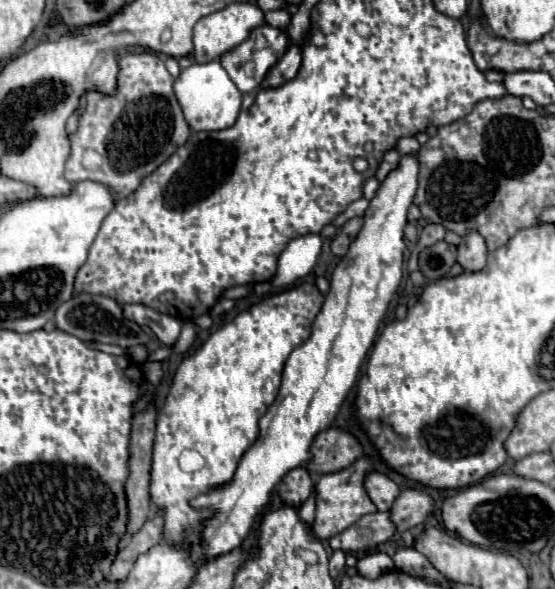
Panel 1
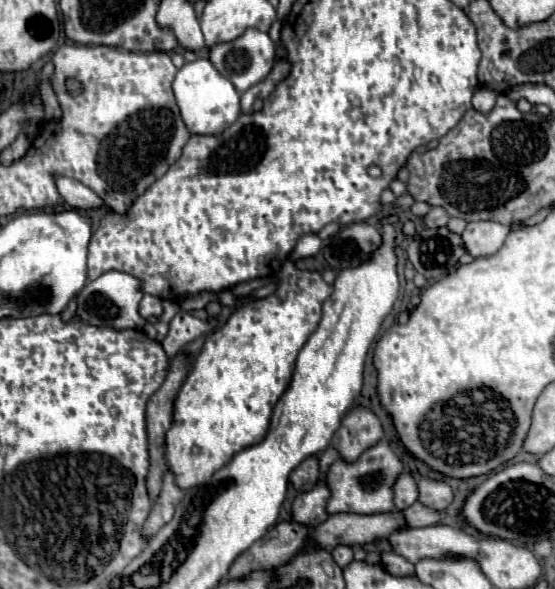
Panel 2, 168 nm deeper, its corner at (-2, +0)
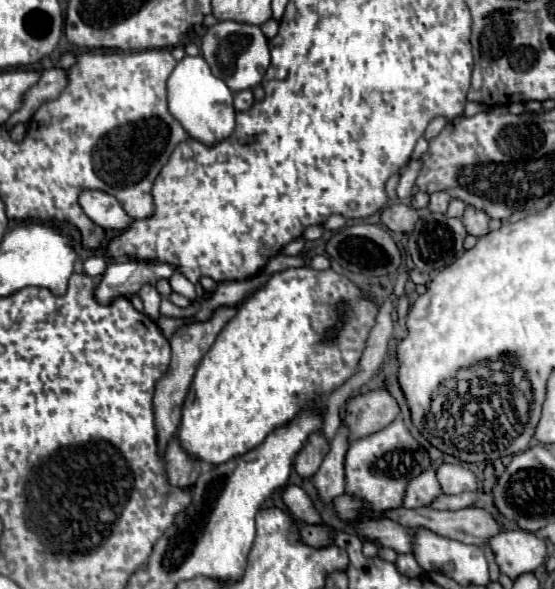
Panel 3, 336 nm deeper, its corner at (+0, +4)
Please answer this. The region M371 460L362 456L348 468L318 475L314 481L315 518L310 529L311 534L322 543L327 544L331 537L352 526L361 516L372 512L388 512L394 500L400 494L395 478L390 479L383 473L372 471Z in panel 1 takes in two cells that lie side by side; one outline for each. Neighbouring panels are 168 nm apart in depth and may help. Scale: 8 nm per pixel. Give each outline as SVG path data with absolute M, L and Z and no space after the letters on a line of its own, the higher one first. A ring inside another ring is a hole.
M362 456L344 470L316 476L314 481L316 509L310 532L322 543L327 544L331 537L352 526L361 516L376 511L376 507L365 493L364 487L365 475L372 471L371 465L371 460Z
M369 471L365 475L365 493L370 498L371 503L376 507L376 511L390 511L394 500L401 491L401 486L397 488L396 481L395 478L390 479L387 475L375 471Z

